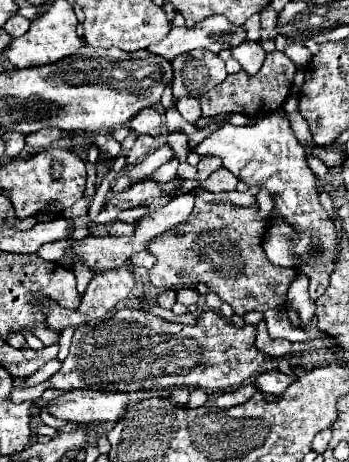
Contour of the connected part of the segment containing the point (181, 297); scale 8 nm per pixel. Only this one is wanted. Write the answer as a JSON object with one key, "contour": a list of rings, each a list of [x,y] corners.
{"contour":[[[180,287],[176,289],[176,301],[182,305],[190,305],[190,303],[198,303],[198,293],[190,287]]]}

